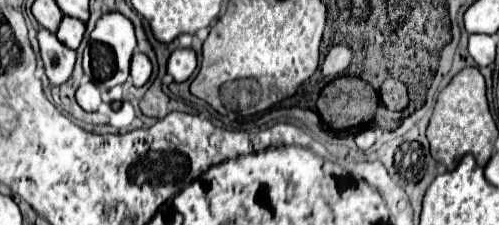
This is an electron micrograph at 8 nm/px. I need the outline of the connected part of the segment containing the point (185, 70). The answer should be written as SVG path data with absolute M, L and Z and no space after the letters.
M175 50L167 62L167 74L173 76L175 82L185 82L197 66L197 56L195 50Z

